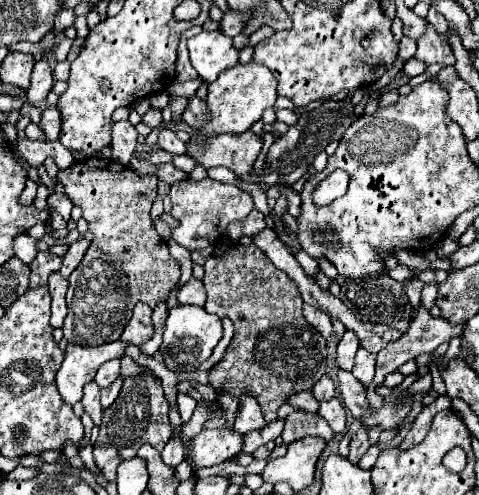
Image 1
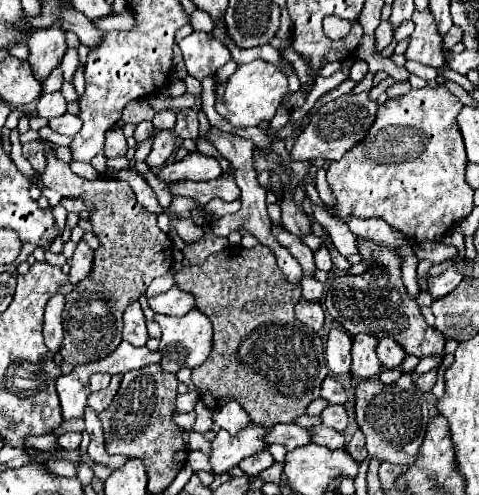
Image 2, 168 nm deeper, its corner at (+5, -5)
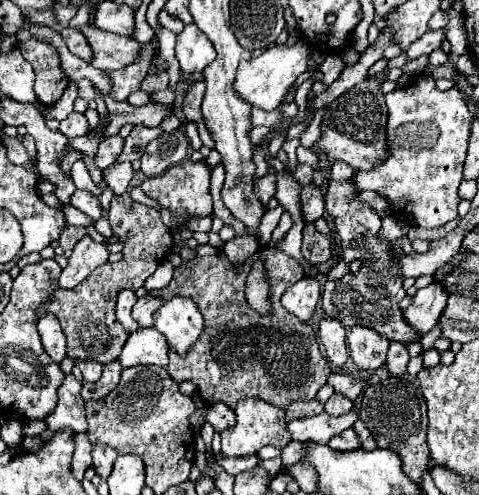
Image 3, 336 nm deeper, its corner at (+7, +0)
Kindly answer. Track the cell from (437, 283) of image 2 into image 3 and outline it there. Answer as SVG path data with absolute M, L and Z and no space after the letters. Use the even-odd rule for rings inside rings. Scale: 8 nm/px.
M431 284L417 290L413 304L403 310L405 322L417 332L417 336L425 336L431 328L437 326L441 312L445 310L447 296L441 288L433 288Z

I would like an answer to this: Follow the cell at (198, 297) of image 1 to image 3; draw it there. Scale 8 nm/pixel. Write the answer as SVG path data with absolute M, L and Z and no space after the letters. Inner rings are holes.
M147 294L137 300L137 304L133 306L131 316L133 316L133 320L139 324L139 328L153 328L153 326L155 326L153 314L155 314L155 310L157 310L161 304L163 304L163 300L153 298L153 296L147 296Z

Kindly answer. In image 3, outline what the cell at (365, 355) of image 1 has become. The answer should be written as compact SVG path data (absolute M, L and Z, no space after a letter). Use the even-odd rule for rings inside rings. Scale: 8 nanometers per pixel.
M353 326L347 334L347 346L353 362L363 370L377 370L387 360L389 340L365 326Z

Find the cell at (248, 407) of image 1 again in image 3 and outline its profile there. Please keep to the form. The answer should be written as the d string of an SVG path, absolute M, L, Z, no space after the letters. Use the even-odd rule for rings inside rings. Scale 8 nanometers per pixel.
M221 402L207 404L207 416L205 418L215 428L215 432L229 430L235 424L235 412L231 408L227 408L225 404L221 404Z

